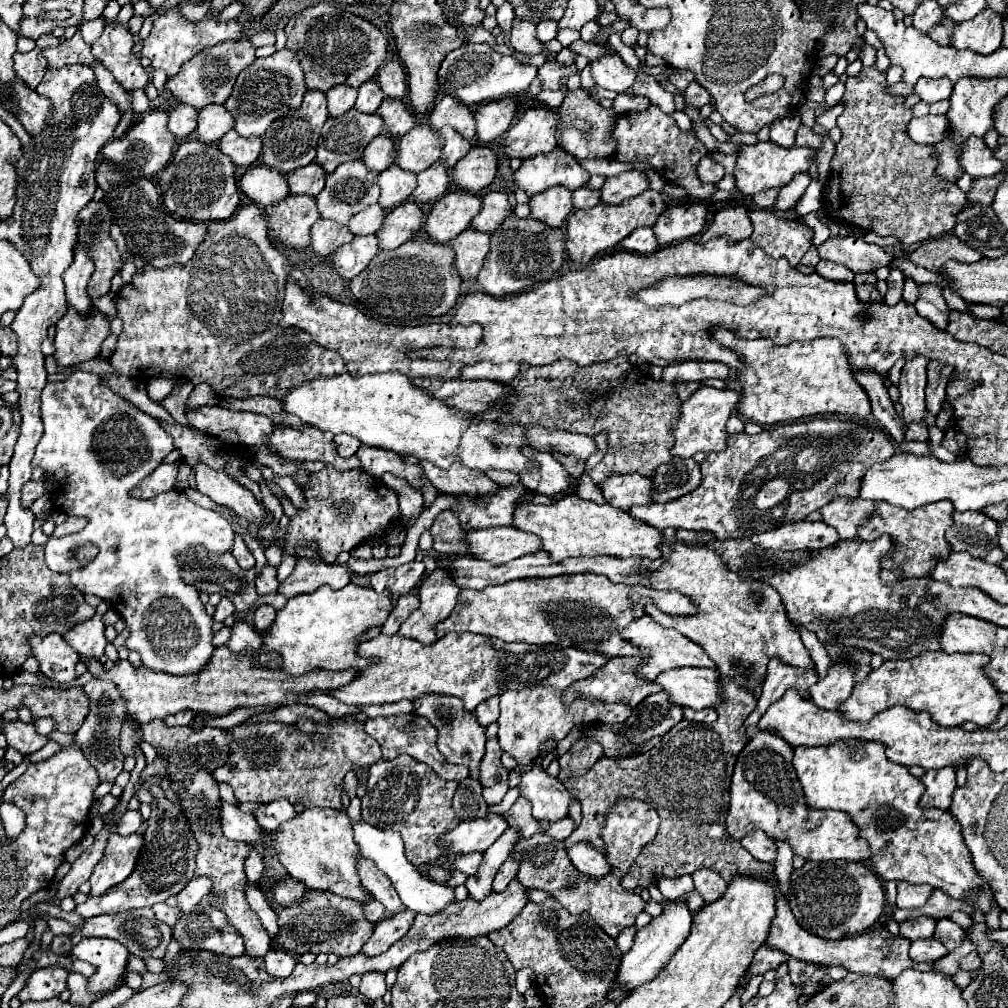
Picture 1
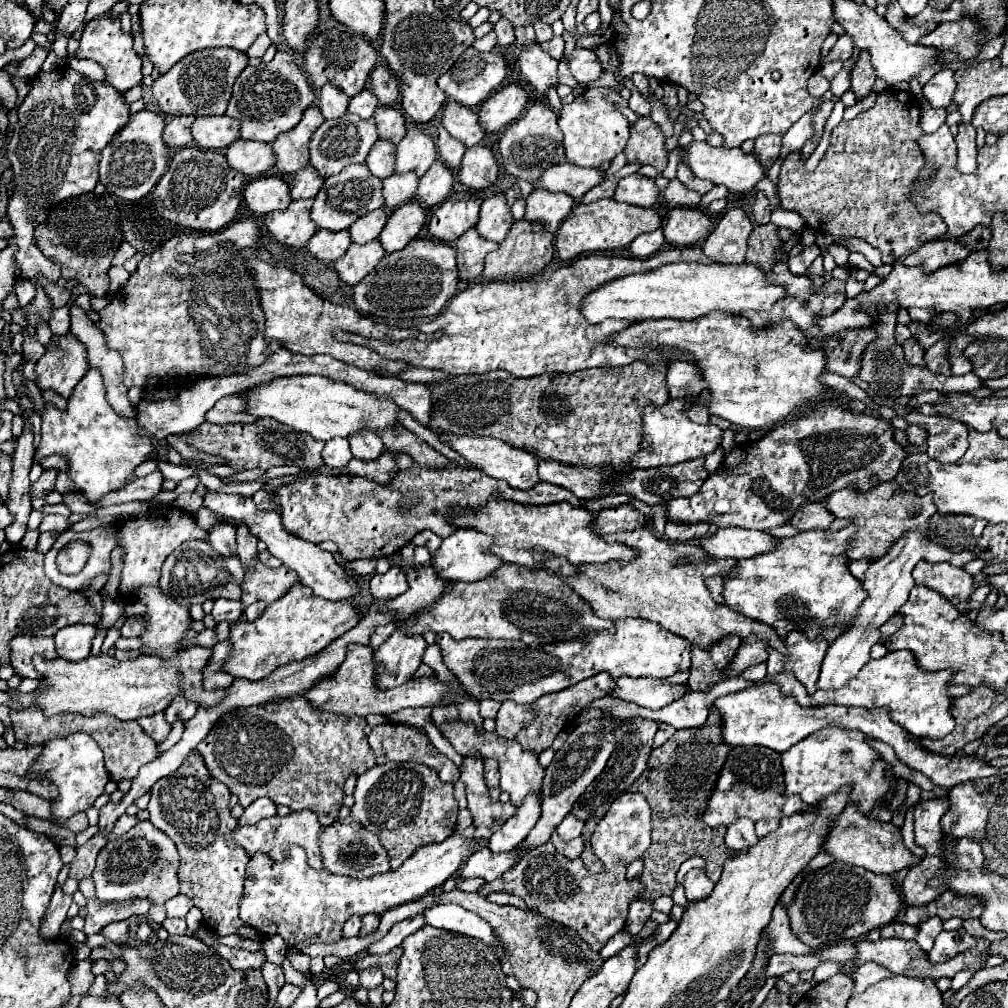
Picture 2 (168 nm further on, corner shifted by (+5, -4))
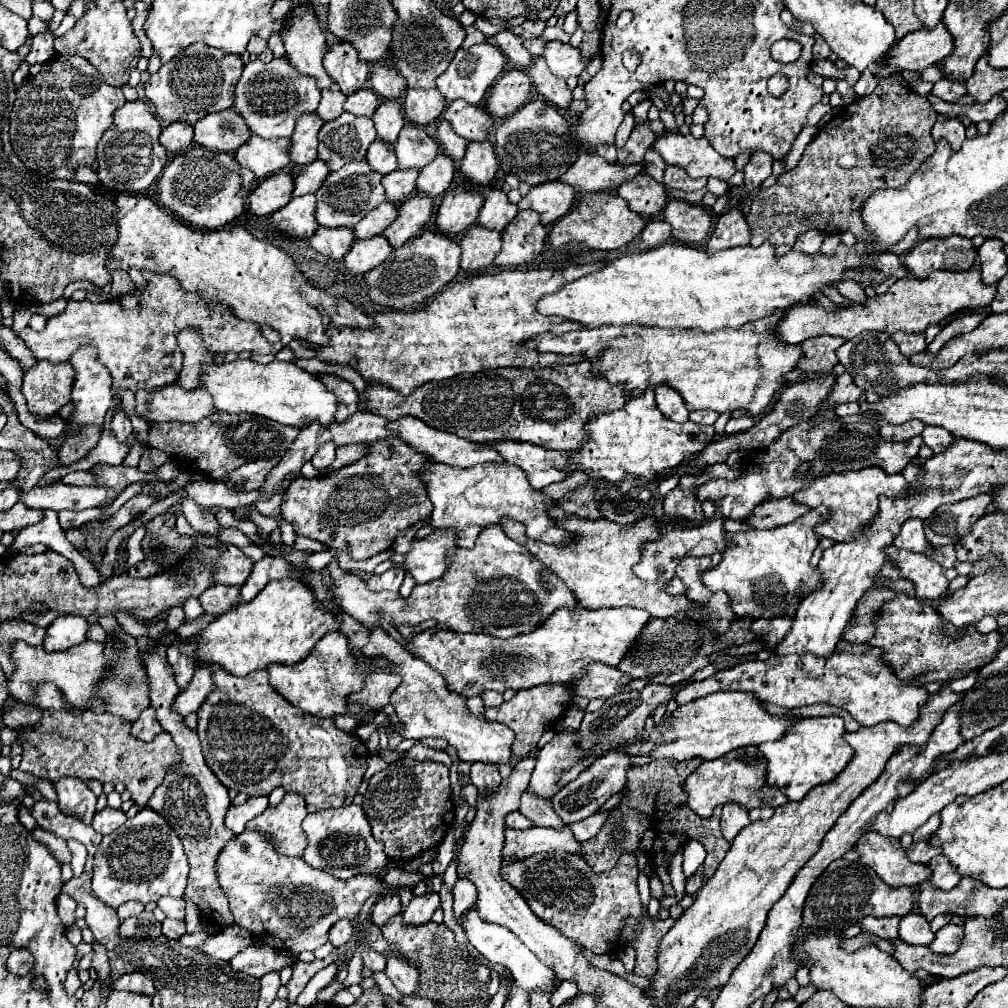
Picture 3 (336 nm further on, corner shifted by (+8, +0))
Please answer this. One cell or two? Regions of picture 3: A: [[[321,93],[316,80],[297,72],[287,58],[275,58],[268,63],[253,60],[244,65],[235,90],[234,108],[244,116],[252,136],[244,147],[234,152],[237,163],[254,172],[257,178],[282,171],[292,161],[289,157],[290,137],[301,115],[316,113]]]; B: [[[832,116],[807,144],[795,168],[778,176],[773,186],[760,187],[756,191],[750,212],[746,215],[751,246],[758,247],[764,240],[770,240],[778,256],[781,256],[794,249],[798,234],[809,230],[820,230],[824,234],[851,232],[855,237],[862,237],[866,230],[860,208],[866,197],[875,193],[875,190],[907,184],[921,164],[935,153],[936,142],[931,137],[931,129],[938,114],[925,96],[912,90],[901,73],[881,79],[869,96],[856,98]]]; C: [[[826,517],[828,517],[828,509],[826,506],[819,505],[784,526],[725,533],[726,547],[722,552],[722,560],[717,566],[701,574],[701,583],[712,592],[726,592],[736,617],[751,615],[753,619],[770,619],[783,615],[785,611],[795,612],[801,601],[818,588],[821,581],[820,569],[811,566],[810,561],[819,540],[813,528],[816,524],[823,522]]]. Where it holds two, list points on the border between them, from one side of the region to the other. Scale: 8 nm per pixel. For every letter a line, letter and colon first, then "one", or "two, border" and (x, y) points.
A: two, border (252, 135), (256, 134), (265, 138), (289, 137)
B: one
C: one

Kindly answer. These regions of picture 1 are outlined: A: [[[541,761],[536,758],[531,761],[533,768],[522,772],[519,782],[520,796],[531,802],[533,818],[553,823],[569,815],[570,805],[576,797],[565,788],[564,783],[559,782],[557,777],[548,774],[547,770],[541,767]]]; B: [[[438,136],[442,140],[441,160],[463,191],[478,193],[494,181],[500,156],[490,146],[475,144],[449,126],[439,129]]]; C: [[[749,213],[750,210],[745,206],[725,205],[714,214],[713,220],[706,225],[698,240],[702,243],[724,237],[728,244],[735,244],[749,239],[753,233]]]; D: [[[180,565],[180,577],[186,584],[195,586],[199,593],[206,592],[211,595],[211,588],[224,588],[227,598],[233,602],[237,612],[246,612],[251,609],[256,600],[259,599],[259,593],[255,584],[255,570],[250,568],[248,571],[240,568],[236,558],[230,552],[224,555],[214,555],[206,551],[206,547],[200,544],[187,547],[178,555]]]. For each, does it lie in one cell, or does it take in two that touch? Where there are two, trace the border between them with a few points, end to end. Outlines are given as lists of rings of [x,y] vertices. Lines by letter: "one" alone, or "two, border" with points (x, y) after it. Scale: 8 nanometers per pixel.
A: one
B: two, border (474, 143), (462, 157), (450, 169)
C: one
D: one

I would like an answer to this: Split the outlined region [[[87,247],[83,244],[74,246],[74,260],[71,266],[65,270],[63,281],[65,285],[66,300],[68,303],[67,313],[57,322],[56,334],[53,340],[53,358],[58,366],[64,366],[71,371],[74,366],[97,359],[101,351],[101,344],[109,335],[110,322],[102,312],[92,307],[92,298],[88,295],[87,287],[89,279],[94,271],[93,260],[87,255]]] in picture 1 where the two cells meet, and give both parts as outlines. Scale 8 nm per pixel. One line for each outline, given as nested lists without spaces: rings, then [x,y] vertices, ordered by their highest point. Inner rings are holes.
[[[76,244],[73,263],[62,276],[68,307],[75,308],[82,315],[88,315],[92,307],[92,298],[88,295],[87,287],[94,271],[94,264],[87,251],[83,244]]]
[[[68,307],[67,313],[57,322],[53,340],[53,358],[58,366],[71,371],[74,366],[97,359],[101,344],[109,335],[110,322],[102,312],[91,307],[88,315]]]

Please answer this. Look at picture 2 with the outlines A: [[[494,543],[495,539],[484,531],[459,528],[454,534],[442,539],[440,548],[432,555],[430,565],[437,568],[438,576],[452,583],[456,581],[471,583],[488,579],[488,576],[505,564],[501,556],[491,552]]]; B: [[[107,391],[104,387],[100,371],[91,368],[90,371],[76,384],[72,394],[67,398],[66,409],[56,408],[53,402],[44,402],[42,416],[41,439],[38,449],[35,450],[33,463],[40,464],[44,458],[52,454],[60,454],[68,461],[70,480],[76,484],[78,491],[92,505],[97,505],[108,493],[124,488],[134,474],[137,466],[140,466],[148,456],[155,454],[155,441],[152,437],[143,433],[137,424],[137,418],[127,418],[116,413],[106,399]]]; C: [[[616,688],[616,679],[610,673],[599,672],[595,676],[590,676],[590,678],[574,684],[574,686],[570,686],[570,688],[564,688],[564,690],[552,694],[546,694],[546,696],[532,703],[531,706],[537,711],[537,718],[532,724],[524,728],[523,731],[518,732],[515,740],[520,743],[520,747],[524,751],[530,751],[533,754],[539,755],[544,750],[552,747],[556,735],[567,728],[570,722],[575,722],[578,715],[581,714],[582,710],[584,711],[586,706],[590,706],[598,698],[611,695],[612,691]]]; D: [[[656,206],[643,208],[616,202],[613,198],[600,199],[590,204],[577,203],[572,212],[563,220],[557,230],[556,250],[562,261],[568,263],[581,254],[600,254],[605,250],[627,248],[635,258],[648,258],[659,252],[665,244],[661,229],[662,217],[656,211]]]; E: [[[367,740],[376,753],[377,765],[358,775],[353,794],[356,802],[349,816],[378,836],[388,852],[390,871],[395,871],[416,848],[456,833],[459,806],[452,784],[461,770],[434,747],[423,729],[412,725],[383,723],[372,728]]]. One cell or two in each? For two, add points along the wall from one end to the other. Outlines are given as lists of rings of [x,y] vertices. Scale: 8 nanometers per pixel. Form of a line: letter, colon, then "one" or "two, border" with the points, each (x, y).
A: one
B: one
C: one
D: two, border (660, 228), (657, 227), (652, 231), (640, 233), (627, 247)
E: two, border (377, 765), (392, 760), (415, 761), (427, 765), (441, 779), (452, 783)

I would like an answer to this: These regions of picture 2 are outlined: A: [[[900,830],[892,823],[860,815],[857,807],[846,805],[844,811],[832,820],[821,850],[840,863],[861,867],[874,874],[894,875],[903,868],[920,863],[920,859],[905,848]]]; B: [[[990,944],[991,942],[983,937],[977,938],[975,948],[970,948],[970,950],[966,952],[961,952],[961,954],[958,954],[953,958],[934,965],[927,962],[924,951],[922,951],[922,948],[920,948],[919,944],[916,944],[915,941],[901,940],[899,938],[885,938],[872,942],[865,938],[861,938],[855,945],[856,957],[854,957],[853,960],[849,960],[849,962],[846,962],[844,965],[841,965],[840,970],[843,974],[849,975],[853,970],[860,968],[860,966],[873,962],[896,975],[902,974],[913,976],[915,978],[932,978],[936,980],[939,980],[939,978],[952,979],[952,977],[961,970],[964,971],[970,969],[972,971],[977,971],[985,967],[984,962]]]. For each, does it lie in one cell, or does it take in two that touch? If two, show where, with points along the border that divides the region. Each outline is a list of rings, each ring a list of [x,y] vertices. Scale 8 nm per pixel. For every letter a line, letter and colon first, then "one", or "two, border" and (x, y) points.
A: one
B: one

